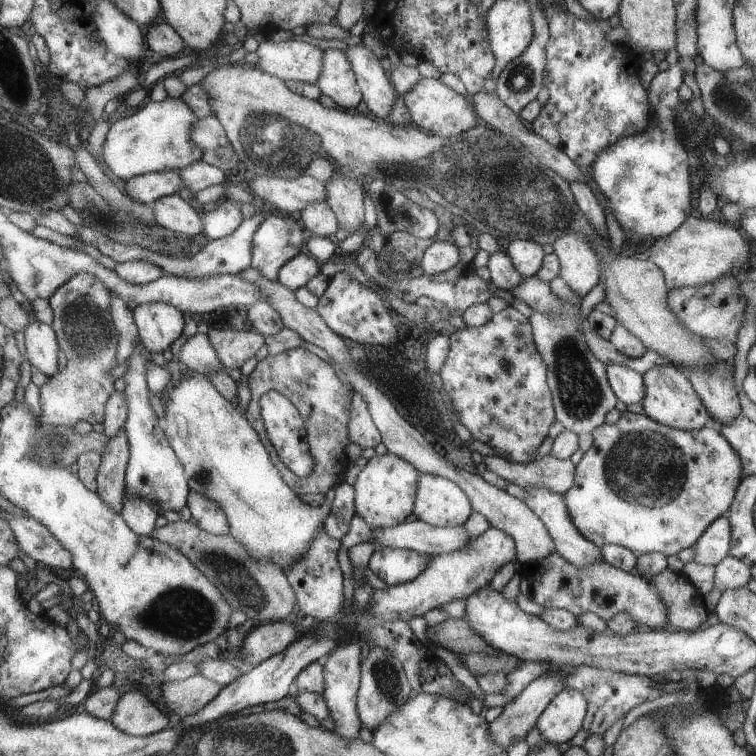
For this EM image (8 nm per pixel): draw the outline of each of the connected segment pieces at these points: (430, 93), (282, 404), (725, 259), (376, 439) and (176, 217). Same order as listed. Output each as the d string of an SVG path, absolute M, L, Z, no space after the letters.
M422 77L415 88L403 96L411 114L412 124L416 124L420 129L427 130L432 134L441 137L458 136L481 122L473 104L464 99L462 94L458 94L449 86L442 84L440 79Z
M278 391L265 392L260 398L261 415L265 419L265 429L280 460L296 476L305 477L313 471L314 457L309 449L305 420L296 405Z
M698 213L690 215L672 234L667 237L657 238L654 244L650 245L645 257L649 258L660 270L662 270L665 283L669 290L678 287L702 286L712 282L726 273L733 270L738 263L743 268L747 267L749 258L749 238L746 237L740 228L733 228L726 222L706 219Z
M358 391L352 395L348 434L349 442L358 444L362 449L375 448L381 442L381 432L374 424L368 403Z
M177 193L158 198L150 205L155 221L161 227L190 237L203 232L201 212L192 208L192 204Z

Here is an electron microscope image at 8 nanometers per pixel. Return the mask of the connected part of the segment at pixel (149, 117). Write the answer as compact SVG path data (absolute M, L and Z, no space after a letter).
M181 99L150 101L138 112L121 120L112 120L106 135L102 158L122 180L154 171L179 170L200 160L202 151L192 142L190 129L197 116Z

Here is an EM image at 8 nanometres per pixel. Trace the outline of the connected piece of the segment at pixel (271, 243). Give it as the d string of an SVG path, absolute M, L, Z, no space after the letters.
M268 213L253 236L251 266L267 279L278 280L282 265L305 250L305 244L297 221Z

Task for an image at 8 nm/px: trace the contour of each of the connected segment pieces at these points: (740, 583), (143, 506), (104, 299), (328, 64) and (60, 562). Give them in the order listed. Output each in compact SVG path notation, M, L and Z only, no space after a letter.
M729 554L715 566L714 580L715 587L721 593L725 590L746 587L752 580L751 568L748 568L740 559Z
M126 496L126 502L123 504L121 513L124 520L136 534L147 537L152 536L156 528L154 523L159 514L152 510L149 502L138 497Z
M75 274L59 286L48 299L53 310L52 328L55 330L59 350L67 356L67 366L60 374L49 378L40 388L42 423L74 427L80 420L90 424L103 424L105 406L114 394L114 375L109 371L117 365L116 346L118 331L110 312L111 292L94 275Z
M324 50L323 67L317 85L321 93L330 96L340 108L356 108L363 100L362 91L344 50Z
M14 517L6 521L13 530L20 550L40 566L53 569L73 568L73 558L60 541L34 517Z

